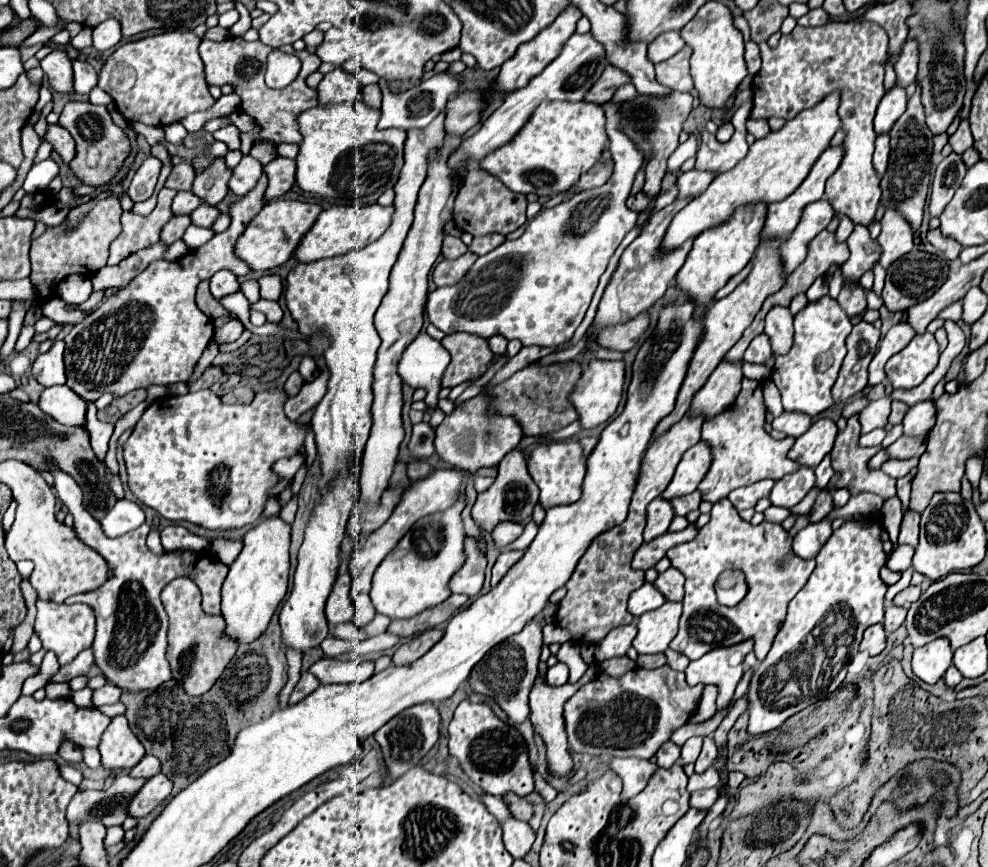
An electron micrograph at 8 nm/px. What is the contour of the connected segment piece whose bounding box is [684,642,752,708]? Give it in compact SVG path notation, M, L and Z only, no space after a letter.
M742 642L734 648L716 648L714 652L708 652L706 656L690 662L690 666L684 672L686 682L690 686L696 686L696 684L718 686L716 706L724 708L734 696L736 684L744 674L742 662L750 650L752 650L750 642Z

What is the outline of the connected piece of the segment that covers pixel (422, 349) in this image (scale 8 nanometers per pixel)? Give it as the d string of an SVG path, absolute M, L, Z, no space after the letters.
M420 332L404 350L398 372L406 384L412 388L424 388L428 392L426 406L438 406L438 380L450 362L450 354L442 348L442 344L430 338L426 332Z

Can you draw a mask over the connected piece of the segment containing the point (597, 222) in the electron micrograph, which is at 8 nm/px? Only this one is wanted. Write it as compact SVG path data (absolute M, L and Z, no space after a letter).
M606 102L602 108L606 114L606 134L610 138L610 152L614 160L614 172L610 180L602 188L580 192L550 210L542 210L526 224L526 230L518 240L508 240L494 248L490 254L480 256L460 280L460 284L436 288L430 292L426 314L438 330L444 334L466 332L486 340L500 334L506 340L520 340L522 346L558 346L572 338L590 306L608 260L616 252L622 238L634 228L638 218L638 212L626 208L626 198L630 196L632 180L642 166L642 150L622 132L620 104Z

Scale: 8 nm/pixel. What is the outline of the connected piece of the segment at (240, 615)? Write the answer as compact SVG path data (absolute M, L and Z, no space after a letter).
M280 516L262 520L244 536L244 548L222 586L222 618L226 622L224 636L236 644L250 644L268 628L272 614L288 592L288 548L290 526Z

